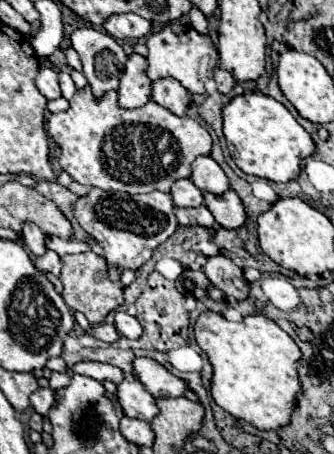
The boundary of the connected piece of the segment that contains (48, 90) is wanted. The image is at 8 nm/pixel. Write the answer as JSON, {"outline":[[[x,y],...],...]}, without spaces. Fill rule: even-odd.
{"outline":[[[40,65],[40,73],[36,77],[36,87],[40,89],[40,93],[50,101],[50,99],[58,99],[62,97],[60,85],[58,85],[58,75],[54,69]]]}

